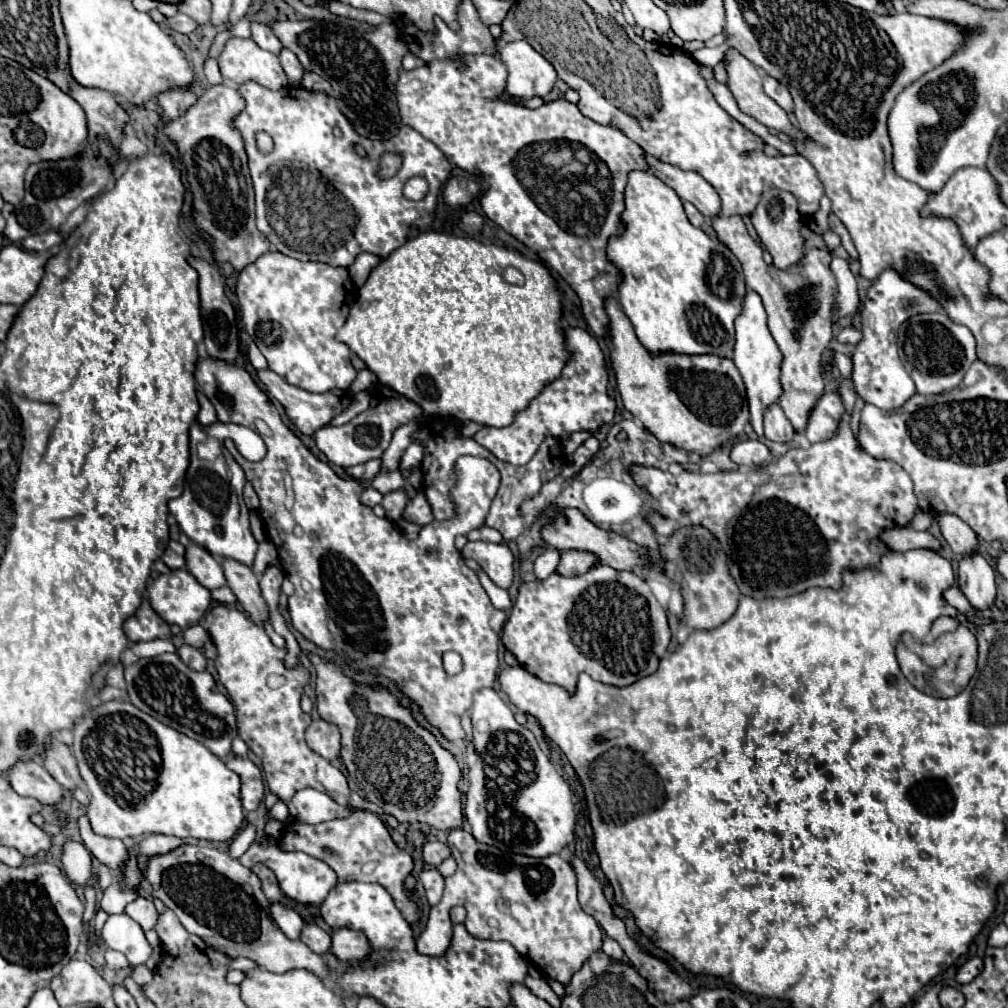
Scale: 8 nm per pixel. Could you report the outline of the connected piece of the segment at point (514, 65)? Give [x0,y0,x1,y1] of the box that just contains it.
[501,40,557,100]

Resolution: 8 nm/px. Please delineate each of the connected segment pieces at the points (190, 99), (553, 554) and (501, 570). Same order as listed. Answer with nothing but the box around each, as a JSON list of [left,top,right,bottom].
[[157,88,197,122],[533,548,559,580],[461,542,513,588]]

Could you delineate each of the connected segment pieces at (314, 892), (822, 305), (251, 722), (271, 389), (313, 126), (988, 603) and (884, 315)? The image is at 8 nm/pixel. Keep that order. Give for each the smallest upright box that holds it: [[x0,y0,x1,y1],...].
[[239,842,337,906],[711,216,835,434],[203,604,349,804],[257,370,345,436],[233,82,451,268],[957,554,995,610],[853,270,941,410]]

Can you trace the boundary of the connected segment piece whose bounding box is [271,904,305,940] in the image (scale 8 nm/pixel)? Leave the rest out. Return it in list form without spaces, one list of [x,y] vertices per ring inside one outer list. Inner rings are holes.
[[[271,904],[271,916],[287,938],[299,938],[305,922],[301,920],[301,916],[297,916],[297,912],[289,912],[289,908],[281,908],[281,904]]]

